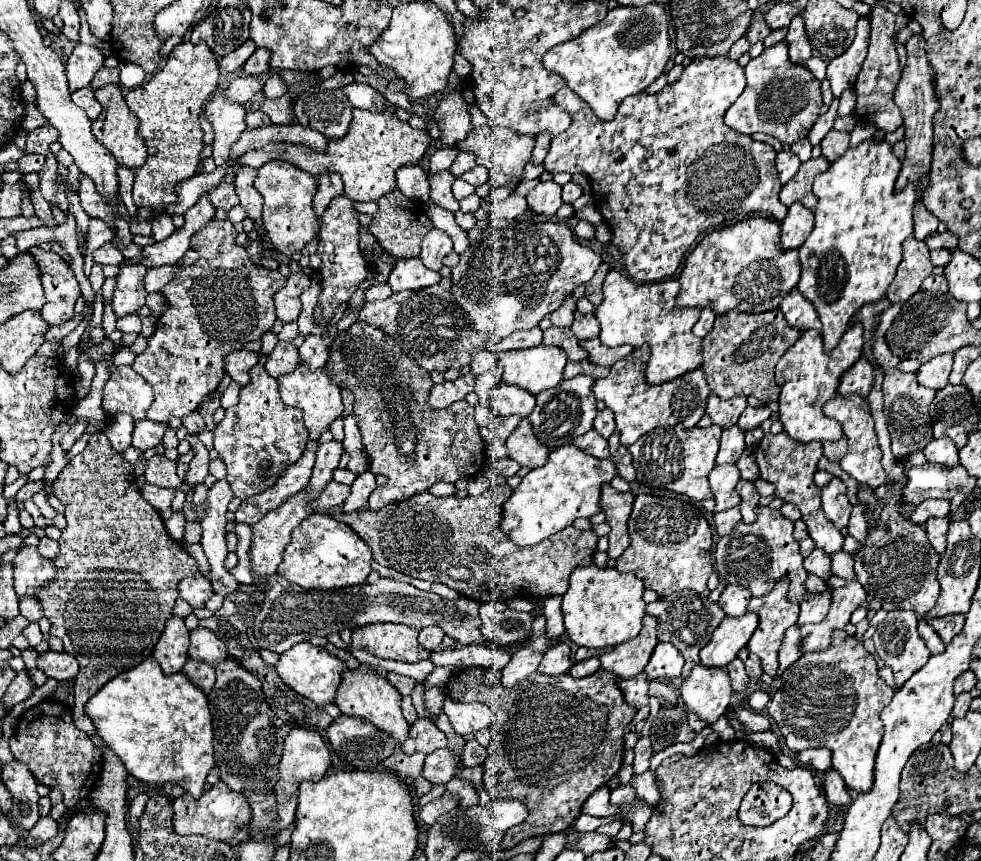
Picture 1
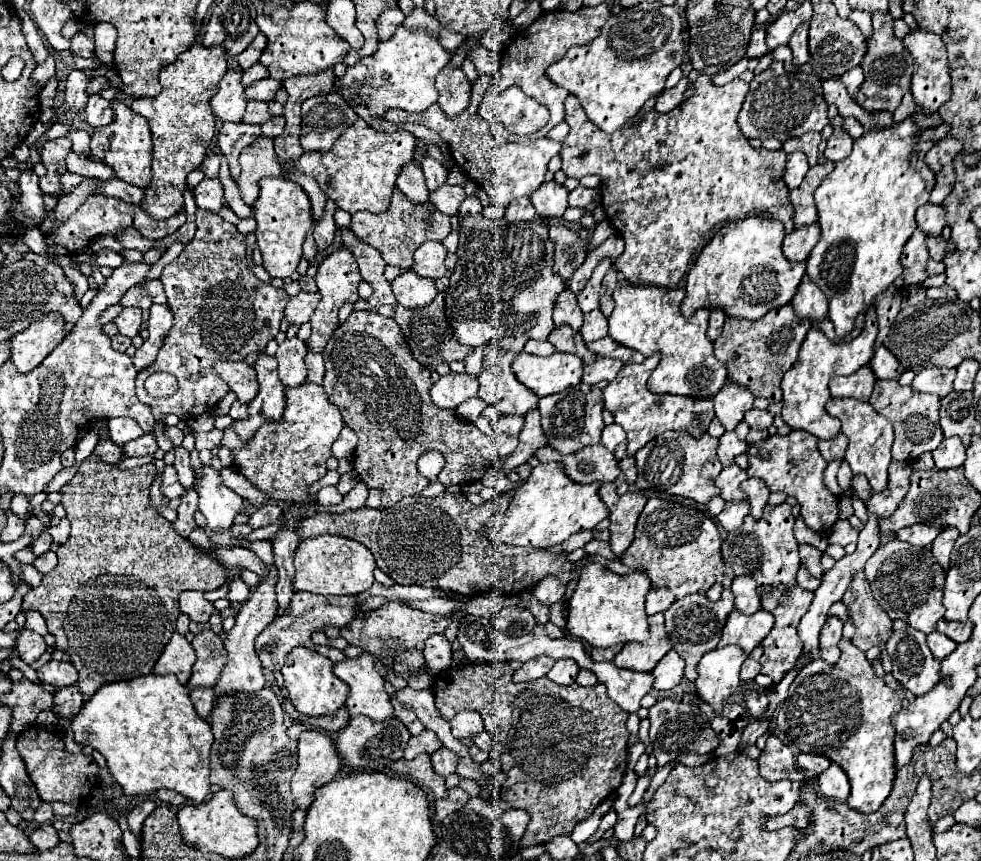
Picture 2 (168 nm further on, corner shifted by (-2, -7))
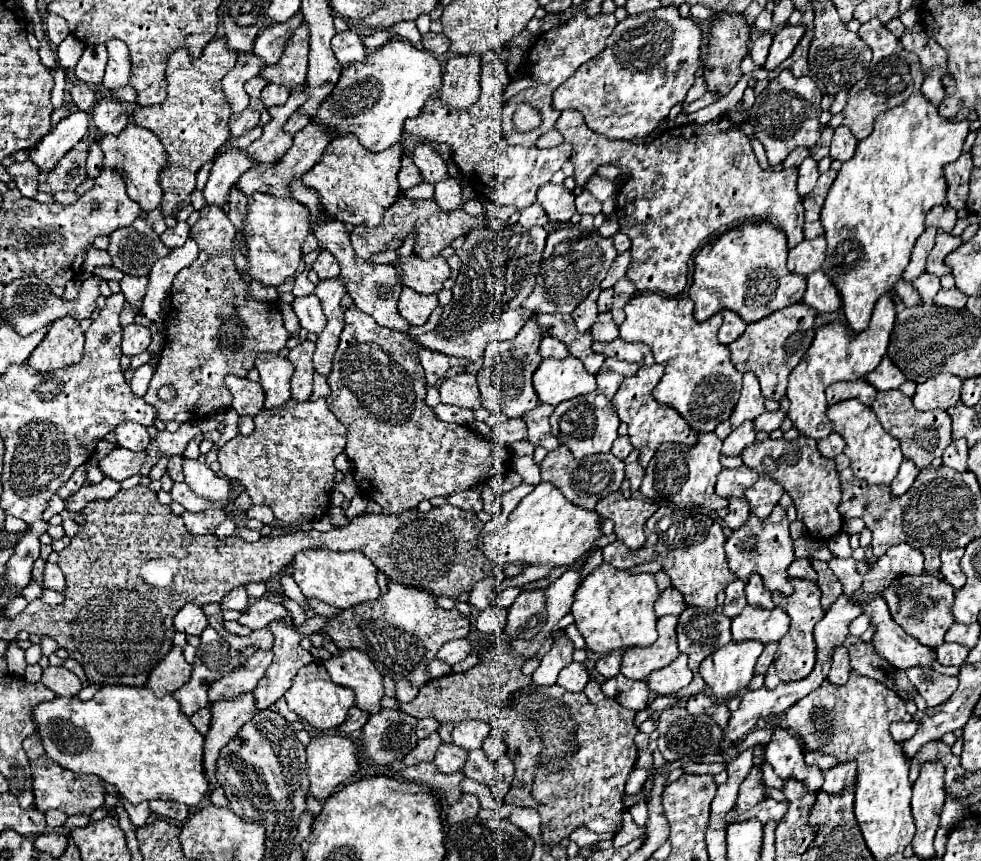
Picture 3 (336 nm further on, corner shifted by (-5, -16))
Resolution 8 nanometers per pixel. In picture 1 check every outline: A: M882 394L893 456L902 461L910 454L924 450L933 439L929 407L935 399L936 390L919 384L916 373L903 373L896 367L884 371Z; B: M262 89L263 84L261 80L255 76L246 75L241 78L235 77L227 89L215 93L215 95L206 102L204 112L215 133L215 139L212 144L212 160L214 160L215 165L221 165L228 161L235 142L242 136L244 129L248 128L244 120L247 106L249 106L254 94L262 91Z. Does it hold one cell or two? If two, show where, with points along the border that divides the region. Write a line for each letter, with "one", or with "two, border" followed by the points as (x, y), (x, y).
A: one
B: two, border (222, 91), (225, 98), (246, 106)

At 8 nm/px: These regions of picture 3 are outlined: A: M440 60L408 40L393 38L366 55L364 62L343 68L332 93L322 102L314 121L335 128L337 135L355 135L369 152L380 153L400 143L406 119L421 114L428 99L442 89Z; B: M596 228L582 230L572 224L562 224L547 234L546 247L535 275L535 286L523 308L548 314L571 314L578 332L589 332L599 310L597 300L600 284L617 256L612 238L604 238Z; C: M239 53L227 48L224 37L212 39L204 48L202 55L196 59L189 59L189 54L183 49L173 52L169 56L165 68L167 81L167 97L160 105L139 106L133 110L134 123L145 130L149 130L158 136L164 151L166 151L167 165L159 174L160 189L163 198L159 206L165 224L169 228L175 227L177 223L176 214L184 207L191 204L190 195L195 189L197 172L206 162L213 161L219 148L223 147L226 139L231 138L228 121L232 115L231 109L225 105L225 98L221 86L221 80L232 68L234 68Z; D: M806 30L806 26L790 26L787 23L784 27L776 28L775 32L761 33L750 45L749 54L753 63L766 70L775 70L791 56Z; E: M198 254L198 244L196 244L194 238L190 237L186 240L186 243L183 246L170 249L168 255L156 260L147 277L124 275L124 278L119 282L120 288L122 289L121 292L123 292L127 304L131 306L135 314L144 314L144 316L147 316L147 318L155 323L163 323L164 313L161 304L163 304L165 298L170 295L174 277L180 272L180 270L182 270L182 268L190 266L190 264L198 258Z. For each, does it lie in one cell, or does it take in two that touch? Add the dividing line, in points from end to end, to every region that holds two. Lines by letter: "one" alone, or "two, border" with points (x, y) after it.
A: one
B: two, border (598, 287), (594, 287), (575, 306), (571, 313)
C: one
D: two, border (773, 32), (771, 44), (762, 65)
E: two, border (147, 276), (148, 285), (141, 300), (141, 313)

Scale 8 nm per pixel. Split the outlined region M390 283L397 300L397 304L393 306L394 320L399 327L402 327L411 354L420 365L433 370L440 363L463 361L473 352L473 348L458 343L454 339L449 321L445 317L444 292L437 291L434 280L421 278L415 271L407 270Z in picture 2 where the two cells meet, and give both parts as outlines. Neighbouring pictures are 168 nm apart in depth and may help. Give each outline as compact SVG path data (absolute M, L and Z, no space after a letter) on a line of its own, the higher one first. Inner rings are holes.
M413 270L403 272L390 283L397 304L407 309L425 307L438 294L434 280L421 278Z
M444 292L437 294L431 303L425 307L417 309L407 309L401 305L393 306L394 320L402 327L405 341L408 342L411 354L420 365L433 370L440 363L451 363L451 361L463 361L473 352L473 348L458 343L454 339L452 330L450 330L449 321L445 317Z

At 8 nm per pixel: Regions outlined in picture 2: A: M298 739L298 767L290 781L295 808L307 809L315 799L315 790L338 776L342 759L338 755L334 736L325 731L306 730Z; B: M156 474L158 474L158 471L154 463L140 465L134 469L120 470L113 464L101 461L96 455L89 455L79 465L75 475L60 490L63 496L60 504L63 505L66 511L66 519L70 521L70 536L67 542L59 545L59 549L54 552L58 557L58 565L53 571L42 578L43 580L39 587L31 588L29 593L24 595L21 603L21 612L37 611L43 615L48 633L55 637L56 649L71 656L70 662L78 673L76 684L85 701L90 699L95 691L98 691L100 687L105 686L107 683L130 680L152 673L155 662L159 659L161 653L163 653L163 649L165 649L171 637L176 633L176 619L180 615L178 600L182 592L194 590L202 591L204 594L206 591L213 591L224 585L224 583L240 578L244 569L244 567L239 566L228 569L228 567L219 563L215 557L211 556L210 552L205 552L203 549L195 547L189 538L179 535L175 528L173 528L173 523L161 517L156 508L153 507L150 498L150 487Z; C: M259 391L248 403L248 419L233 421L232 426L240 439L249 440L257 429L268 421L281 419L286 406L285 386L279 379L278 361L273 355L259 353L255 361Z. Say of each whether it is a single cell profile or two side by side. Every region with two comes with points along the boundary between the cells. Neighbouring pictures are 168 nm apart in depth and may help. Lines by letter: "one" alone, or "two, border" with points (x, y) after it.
A: one
B: one
C: one

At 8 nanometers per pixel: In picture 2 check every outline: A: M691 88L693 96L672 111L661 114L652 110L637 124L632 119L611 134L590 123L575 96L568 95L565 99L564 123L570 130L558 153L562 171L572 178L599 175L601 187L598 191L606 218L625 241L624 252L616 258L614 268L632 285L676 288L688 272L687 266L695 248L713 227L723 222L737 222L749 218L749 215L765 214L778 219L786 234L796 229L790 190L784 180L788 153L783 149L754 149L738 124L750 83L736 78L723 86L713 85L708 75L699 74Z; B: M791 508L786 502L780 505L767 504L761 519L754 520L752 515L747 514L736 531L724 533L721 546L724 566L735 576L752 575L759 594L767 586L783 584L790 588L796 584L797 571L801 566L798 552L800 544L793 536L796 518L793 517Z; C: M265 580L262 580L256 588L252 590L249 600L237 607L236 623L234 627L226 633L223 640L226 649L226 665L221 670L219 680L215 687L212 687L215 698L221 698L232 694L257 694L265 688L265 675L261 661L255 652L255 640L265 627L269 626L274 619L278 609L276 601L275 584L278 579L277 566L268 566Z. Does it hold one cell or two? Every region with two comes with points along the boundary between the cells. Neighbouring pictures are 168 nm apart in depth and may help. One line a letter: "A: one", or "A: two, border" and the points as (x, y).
A: one
B: one
C: one

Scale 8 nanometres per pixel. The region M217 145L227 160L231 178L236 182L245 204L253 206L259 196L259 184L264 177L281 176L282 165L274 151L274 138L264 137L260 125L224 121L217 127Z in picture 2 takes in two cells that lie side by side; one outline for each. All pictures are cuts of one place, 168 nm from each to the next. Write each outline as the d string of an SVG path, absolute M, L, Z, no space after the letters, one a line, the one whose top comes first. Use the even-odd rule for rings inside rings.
M224 121L219 123L216 135L217 145L229 165L231 178L237 182L240 175L239 157L241 151L261 135L260 125Z
M259 135L255 141L248 147L244 147L241 151L240 157L240 175L238 176L238 181L236 182L239 187L239 192L241 193L241 198L245 204L253 206L253 203L257 201L257 196L259 196L259 184L261 179L264 177L277 177L281 176L282 165L278 161L277 154L274 151L274 138L264 137L264 135Z

